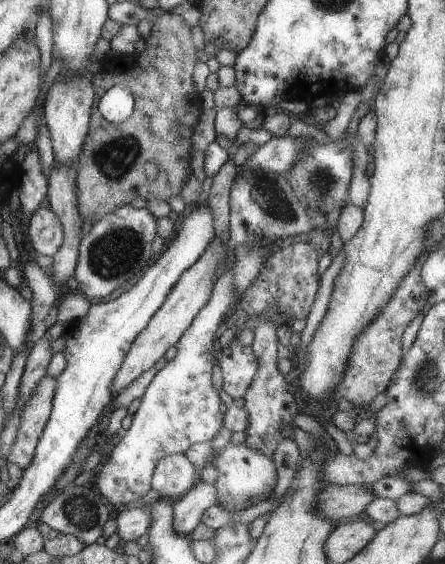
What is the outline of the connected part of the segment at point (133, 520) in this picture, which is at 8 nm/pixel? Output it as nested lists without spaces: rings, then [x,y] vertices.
[[[141,504],[122,508],[115,517],[116,531],[120,541],[138,541],[139,537],[149,529],[151,515],[149,509],[143,509]]]

